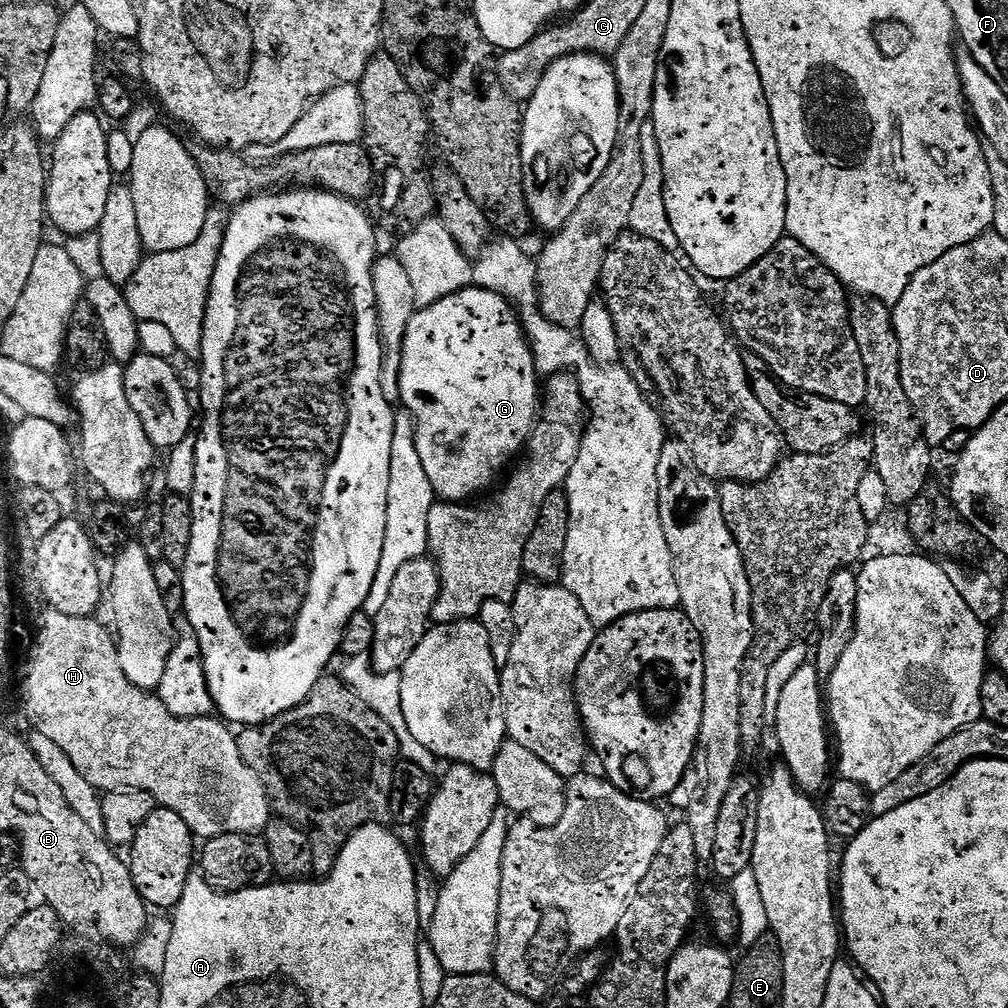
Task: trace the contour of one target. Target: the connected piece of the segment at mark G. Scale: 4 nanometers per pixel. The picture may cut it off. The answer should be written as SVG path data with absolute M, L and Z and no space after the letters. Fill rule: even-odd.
M475 286L463 288L461 292L450 294L438 302L434 302L429 308L419 309L412 315L410 324L406 326L404 344L398 357L398 363L400 363L399 403L405 404L408 407L405 408L407 415L414 418L418 458L422 458L422 467L426 469L426 478L430 478L433 493L444 502L468 502L473 499L471 496L479 497L481 494L487 493L493 487L491 484L496 479L498 479L497 481L501 479L500 471L504 467L507 469L525 451L528 438L532 434L532 425L536 423L538 415L538 384L536 388L538 373L532 357L532 345L528 343L528 337L524 335L524 326L520 322L517 309L496 292Z

